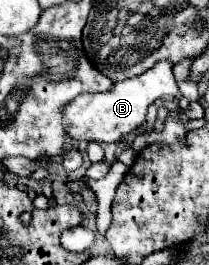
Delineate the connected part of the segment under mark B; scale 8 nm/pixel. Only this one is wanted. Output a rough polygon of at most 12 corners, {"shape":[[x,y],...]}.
{"shape":[[158,61],[106,93],[62,107],[68,137],[114,143],[156,99],[176,99],[172,63]]}

